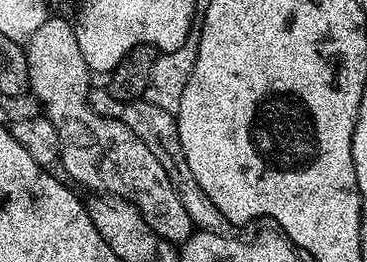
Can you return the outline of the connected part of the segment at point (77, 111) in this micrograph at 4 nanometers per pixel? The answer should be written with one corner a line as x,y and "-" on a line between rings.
47,17
44,25
40,25
40,29
36,29
36,33
32,33
30,38
25,40
24,50
28,69
26,78
28,91
40,104
44,118
56,129
60,167
63,167
76,182
83,183
90,193
117,195
119,199
126,199
132,205
136,205
159,240
166,242
167,239
175,245
185,243
187,237
194,234
196,228
194,222
188,217
188,209
184,209
176,189
172,189
172,181
168,181
168,173
164,173
164,165
156,161
155,155
148,150
148,145
144,145
144,141
140,141
140,137
136,137
136,133
132,133
128,125
104,117
96,113
96,109
92,109
90,104
92,72
90,66
84,61
84,53
80,53
80,41
76,41
74,23
71,20

